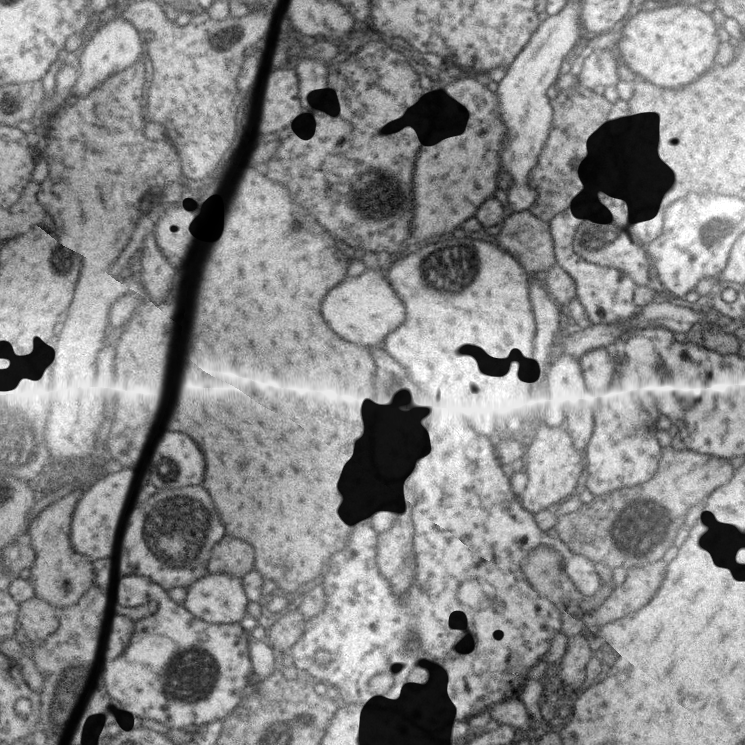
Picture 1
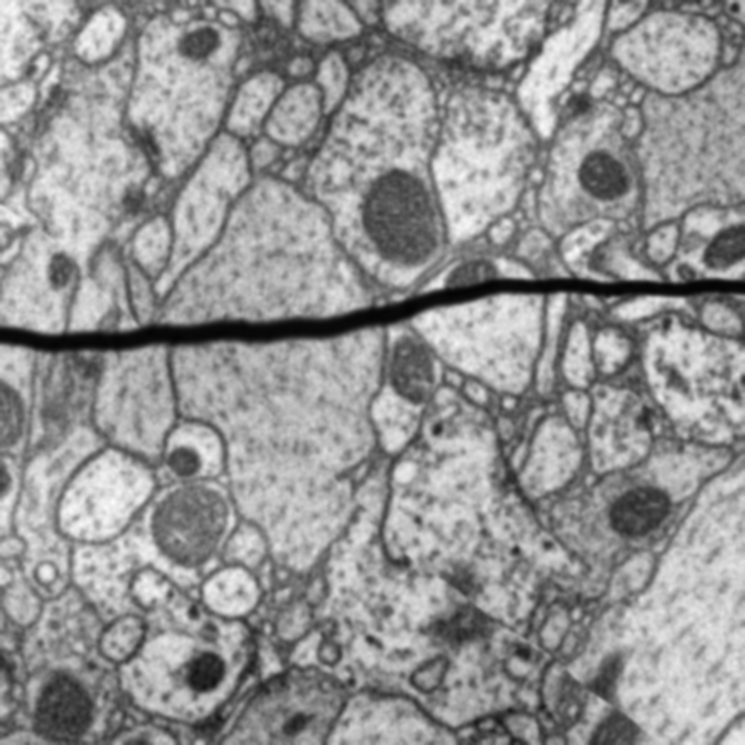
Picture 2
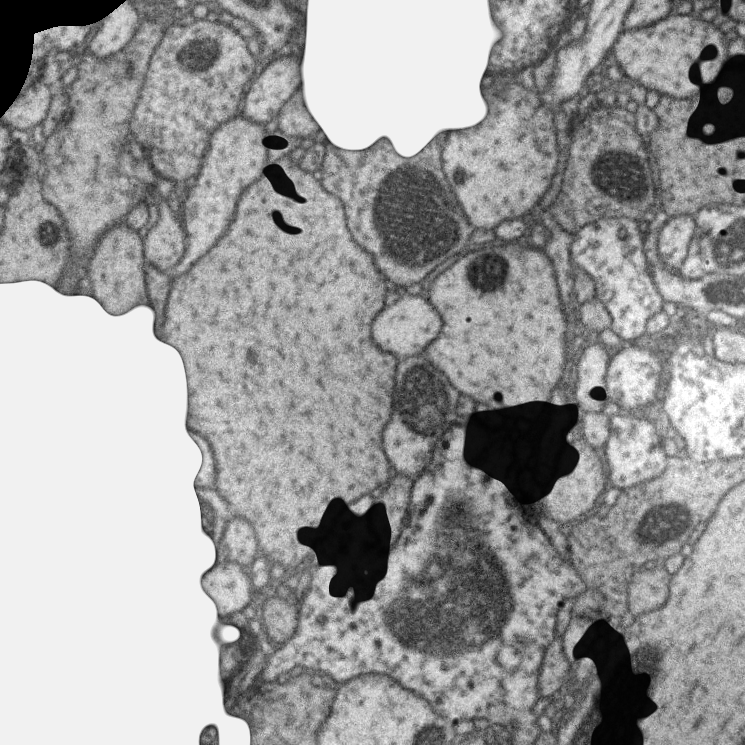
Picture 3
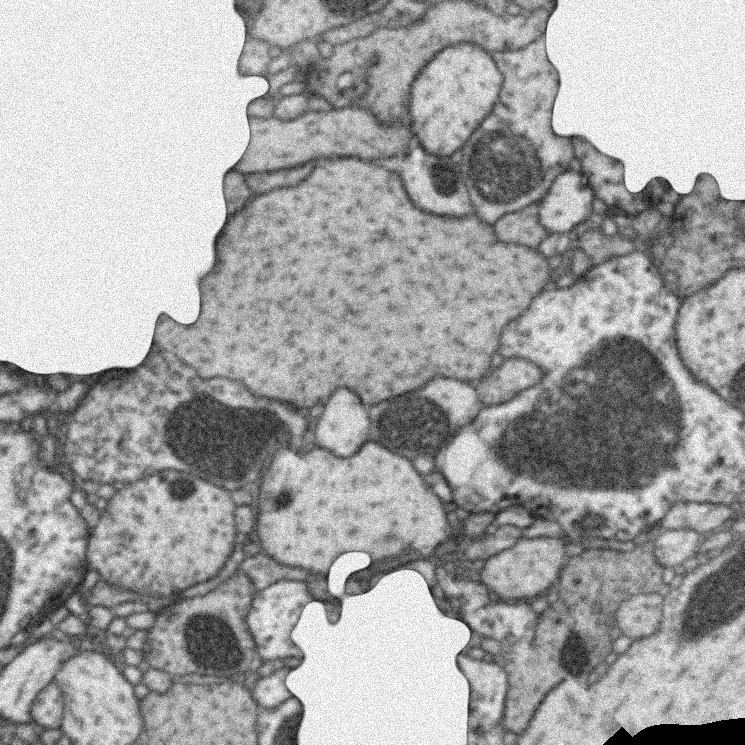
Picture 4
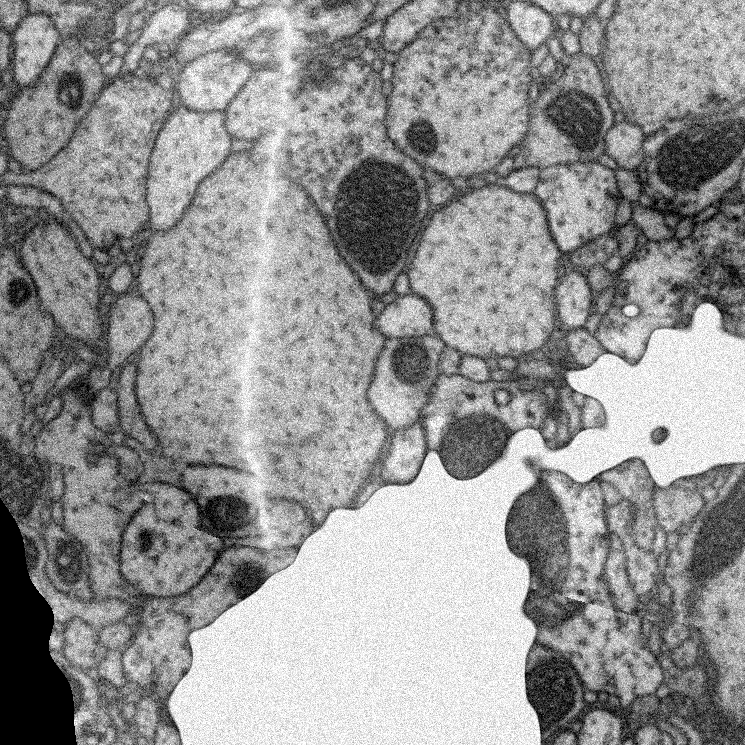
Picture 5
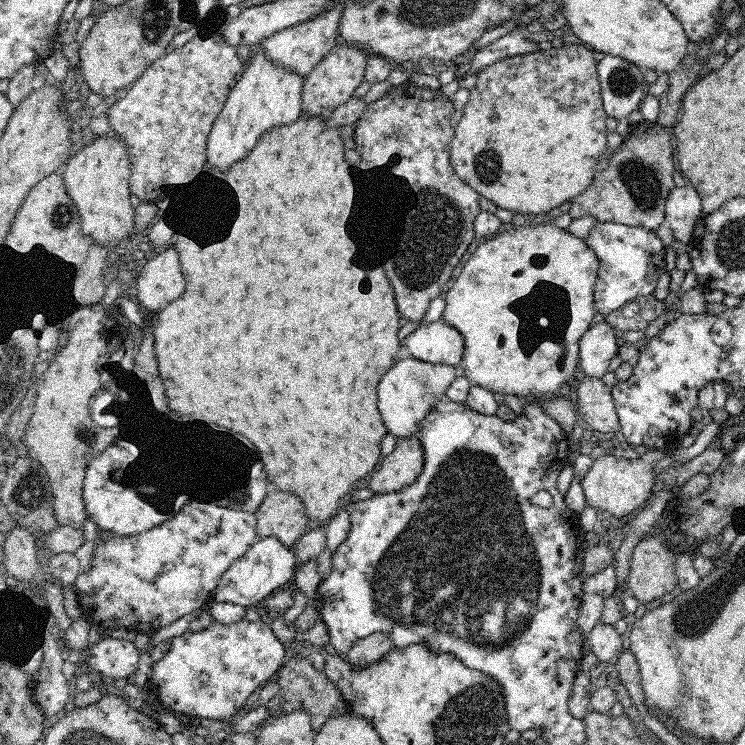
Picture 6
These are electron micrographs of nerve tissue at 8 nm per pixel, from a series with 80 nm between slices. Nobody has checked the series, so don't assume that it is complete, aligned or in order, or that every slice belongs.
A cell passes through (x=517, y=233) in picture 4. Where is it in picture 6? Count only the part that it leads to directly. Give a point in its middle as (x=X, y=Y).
(x=282, y=516)

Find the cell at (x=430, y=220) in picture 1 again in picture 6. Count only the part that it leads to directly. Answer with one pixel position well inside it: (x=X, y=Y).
(x=530, y=139)

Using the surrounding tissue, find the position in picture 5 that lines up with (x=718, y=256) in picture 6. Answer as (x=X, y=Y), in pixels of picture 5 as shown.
(x=673, y=175)

